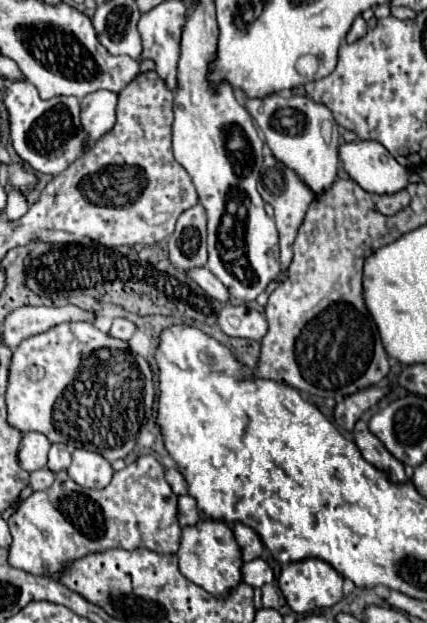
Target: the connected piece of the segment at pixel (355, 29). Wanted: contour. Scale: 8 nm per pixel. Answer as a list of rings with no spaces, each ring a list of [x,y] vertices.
[[[361,16],[355,18],[355,22],[353,22],[353,26],[351,26],[349,34],[347,34],[347,42],[355,42],[355,40],[359,40],[361,36],[365,36],[365,32],[367,32],[367,24],[365,24],[365,20],[363,20]]]

